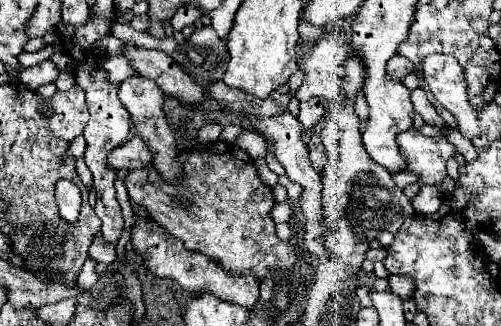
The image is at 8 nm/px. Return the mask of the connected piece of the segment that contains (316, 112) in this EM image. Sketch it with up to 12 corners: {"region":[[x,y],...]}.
{"region":[[320,98],[300,104],[298,120],[302,134],[320,122],[322,110]]}

